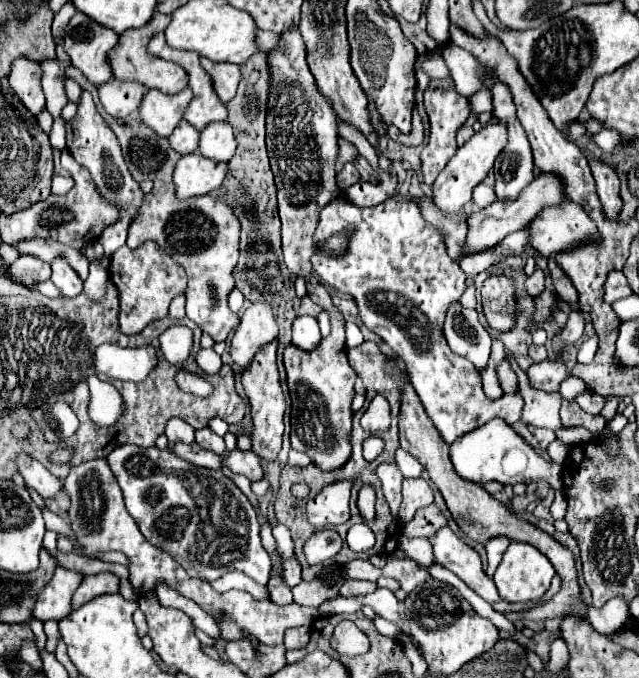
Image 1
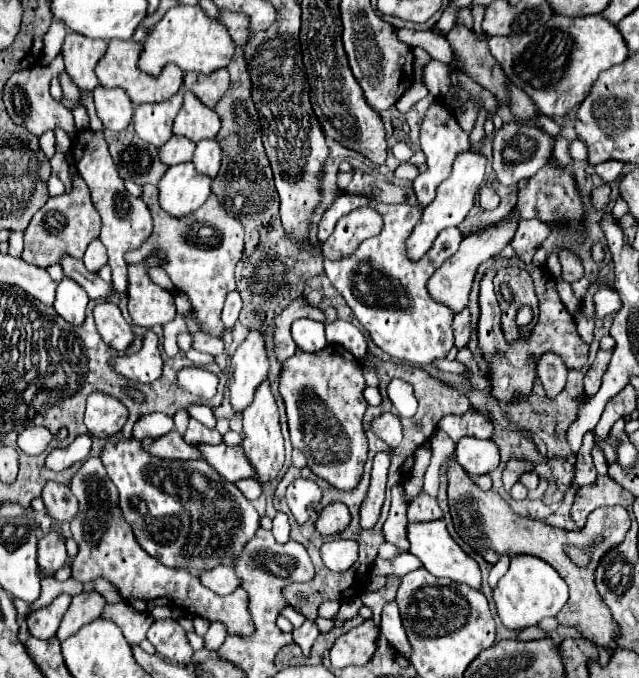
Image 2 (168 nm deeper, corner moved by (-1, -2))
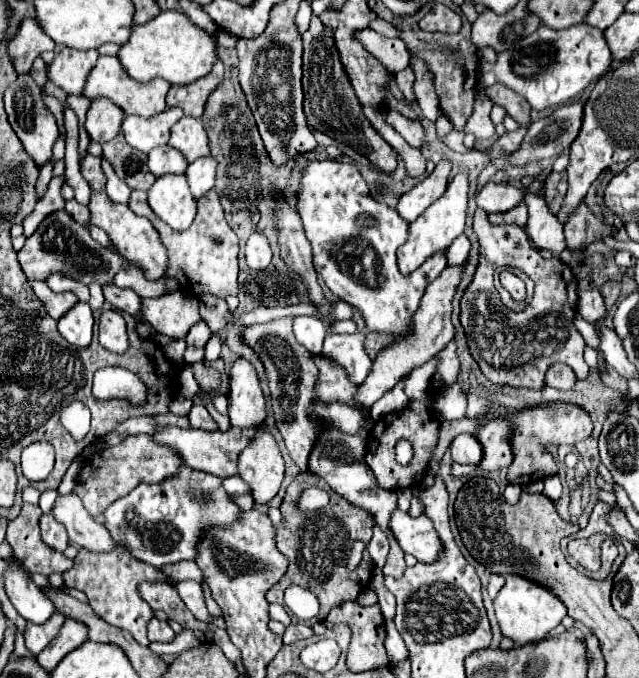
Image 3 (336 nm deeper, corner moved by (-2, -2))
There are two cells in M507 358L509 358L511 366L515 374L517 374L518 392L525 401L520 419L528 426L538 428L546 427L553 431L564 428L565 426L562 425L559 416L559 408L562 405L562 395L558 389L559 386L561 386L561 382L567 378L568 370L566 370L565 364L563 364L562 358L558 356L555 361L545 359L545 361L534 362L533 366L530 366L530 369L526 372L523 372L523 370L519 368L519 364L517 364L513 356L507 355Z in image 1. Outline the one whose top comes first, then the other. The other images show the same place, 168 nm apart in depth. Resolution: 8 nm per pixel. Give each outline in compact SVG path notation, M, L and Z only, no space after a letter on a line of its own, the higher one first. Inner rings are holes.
M507 355L515 374L518 377L518 392L525 401L522 409L521 420L526 425L547 428L553 431L562 429L565 426L561 423L560 411L562 395L559 391L547 393L541 389L537 389L531 385L526 372L519 368L519 364L511 355Z
M558 356L555 361L545 359L545 361L534 362L526 374L533 387L551 393L558 391L561 382L568 376L568 370L562 358Z

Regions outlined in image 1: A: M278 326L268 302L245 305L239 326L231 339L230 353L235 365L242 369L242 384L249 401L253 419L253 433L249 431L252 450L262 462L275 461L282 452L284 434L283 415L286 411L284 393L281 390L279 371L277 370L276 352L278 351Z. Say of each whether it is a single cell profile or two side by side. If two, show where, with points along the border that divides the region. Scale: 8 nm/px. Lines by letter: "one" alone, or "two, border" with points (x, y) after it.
A: two, border (276, 339), (269, 341), (253, 357), (251, 363), (242, 370)

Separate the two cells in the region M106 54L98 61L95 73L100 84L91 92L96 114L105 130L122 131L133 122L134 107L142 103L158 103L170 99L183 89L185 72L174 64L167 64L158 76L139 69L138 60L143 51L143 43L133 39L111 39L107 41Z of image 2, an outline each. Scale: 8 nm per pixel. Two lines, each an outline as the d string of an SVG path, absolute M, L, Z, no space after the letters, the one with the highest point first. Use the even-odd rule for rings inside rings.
M111 39L107 41L106 54L98 61L95 73L100 80L100 84L106 88L122 88L126 91L133 106L142 103L158 103L170 99L174 94L178 94L183 89L183 79L185 72L174 64L167 64L162 68L158 76L150 75L139 69L138 60L143 51L143 43L133 39Z
M96 86L91 92L96 114L105 130L122 131L133 122L134 106L122 88Z

